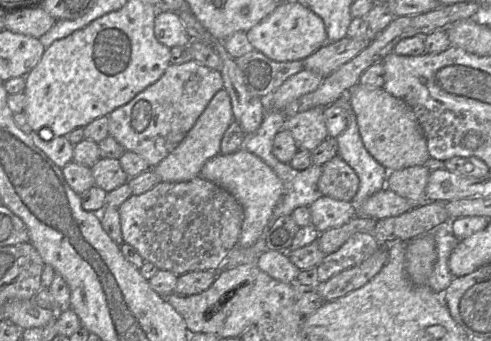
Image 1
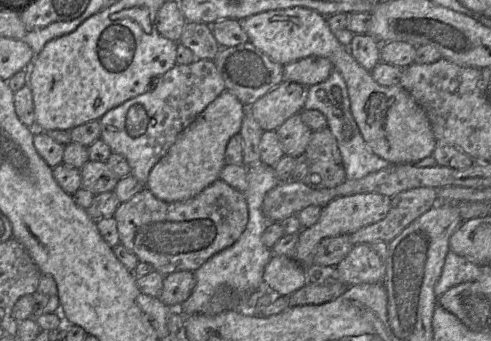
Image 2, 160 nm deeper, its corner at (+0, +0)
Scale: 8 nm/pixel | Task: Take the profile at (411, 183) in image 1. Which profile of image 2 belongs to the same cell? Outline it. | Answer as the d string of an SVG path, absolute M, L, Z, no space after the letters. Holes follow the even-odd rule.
M420 187L402 191L391 197L390 209L384 219L350 234L350 240L354 245L377 241L389 243L437 203L436 188Z

